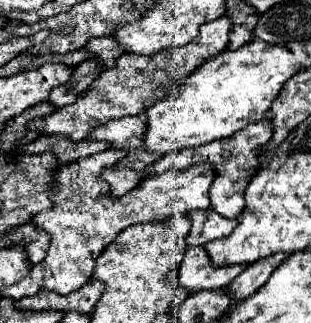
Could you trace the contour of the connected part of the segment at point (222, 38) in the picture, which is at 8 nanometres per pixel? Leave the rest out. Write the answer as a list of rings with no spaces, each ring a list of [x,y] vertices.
[[[224,16],[224,18],[212,20],[204,26],[200,26],[198,38],[188,42],[188,46],[160,50],[152,56],[122,54],[116,60],[116,66],[110,70],[104,70],[94,80],[94,84],[76,98],[74,104],[58,108],[48,116],[34,118],[32,122],[28,122],[28,130],[38,132],[38,134],[60,134],[60,136],[66,136],[68,140],[80,142],[88,136],[90,130],[96,128],[96,124],[104,124],[112,118],[142,114],[148,106],[152,106],[152,102],[156,102],[164,94],[168,80],[184,80],[204,60],[220,54],[228,44],[230,28],[232,28],[232,22],[228,16]]]

